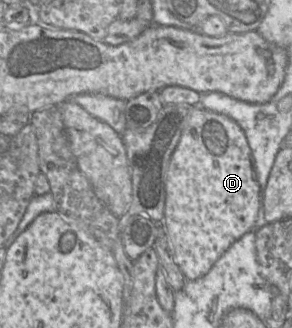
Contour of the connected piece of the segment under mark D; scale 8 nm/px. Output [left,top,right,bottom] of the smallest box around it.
[161,106,260,280]

